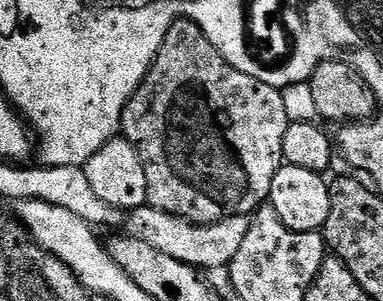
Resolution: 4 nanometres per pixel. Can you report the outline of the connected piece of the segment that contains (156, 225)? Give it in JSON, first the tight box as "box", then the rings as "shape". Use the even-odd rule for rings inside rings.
{"box":[124,207,252,269],"shape":[[[135,207],[124,219],[124,230],[138,239],[147,248],[164,253],[168,258],[176,258],[188,266],[197,269],[204,267],[229,268],[231,261],[240,253],[240,245],[244,237],[248,237],[248,229],[252,222],[250,215],[233,215],[221,219],[219,223],[189,223],[179,215],[169,215],[163,211],[155,211],[153,207]]]}

